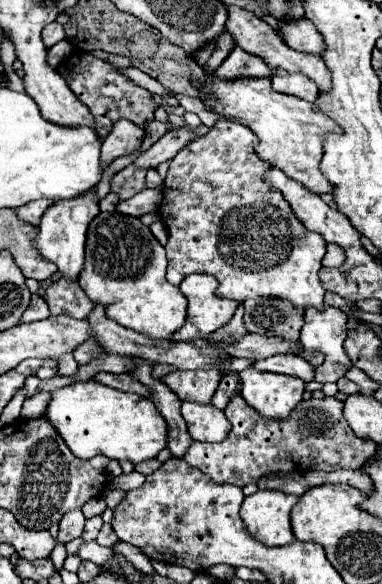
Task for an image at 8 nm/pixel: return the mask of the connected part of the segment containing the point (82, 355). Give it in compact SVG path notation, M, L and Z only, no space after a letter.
M91 338L89 344L81 344L81 348L75 348L73 356L79 364L89 364L89 352L93 352L93 344L97 344L97 342Z

